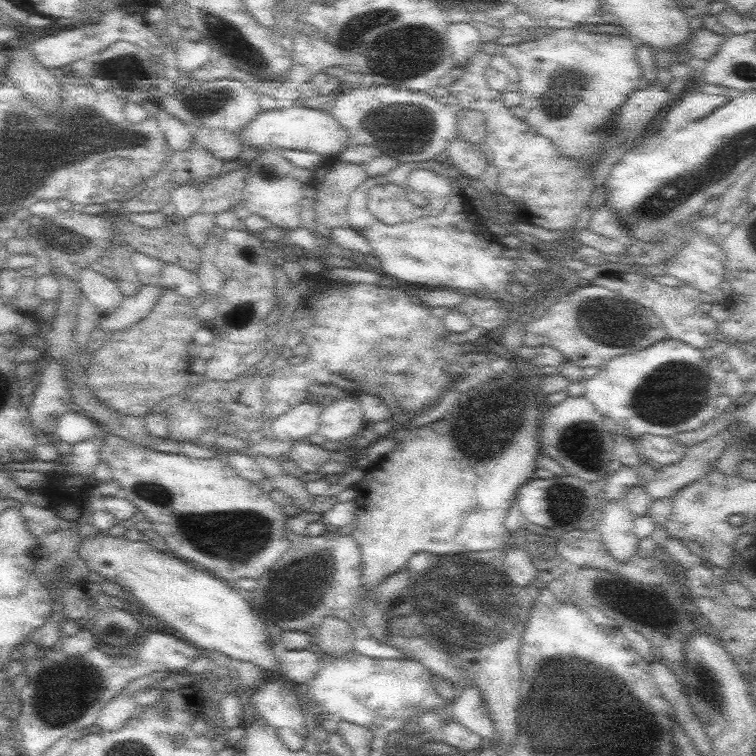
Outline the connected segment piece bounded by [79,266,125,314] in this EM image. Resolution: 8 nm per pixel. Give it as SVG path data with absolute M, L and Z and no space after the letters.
M91 266L81 270L79 278L81 289L88 300L95 304L101 314L108 314L118 308L125 299L117 282L110 280L104 274L96 272Z

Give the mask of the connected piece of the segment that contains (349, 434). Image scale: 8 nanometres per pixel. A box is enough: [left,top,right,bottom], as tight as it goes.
[317,396,366,442]

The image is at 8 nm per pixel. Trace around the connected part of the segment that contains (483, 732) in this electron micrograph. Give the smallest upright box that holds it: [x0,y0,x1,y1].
[452,684,495,738]

